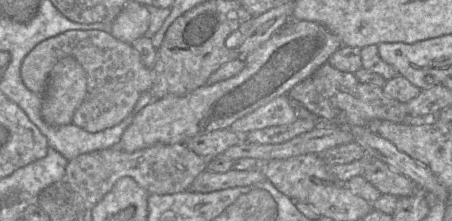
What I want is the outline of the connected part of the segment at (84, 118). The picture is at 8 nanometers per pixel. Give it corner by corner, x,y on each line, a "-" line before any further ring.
69,30
40,42
25,56
20,68
24,85
43,96
51,70
60,59
68,56
81,64
87,78
86,95
73,115
72,124
90,133
109,129
123,121
140,96
150,91
155,80
153,68
142,63
131,44
100,30

